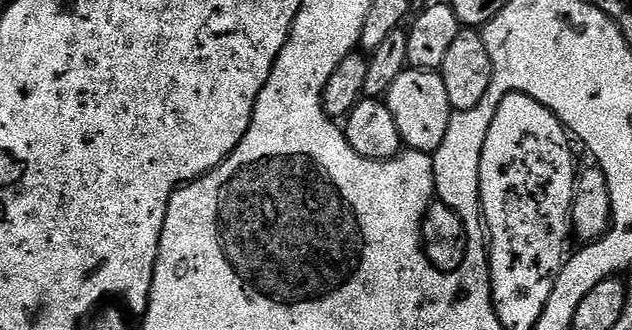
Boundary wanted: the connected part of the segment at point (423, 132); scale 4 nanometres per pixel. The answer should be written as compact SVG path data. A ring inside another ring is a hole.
M408 69L400 73L384 101L392 109L392 117L396 117L396 129L400 129L402 142L409 150L433 153L440 149L440 141L444 141L444 133L448 130L452 108L448 101L448 89L444 89L444 81L438 71Z

